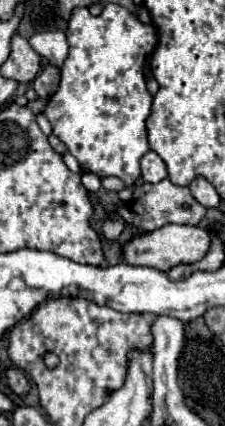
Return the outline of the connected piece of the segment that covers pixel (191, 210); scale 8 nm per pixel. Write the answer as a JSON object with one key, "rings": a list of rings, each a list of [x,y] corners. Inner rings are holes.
{"rings":[[[164,179],[156,185],[152,183],[138,183],[134,187],[134,197],[116,209],[128,225],[138,227],[138,231],[154,231],[166,223],[180,223],[180,225],[198,225],[198,221],[206,215],[206,209],[192,197],[188,187],[178,187],[170,179]]]}

